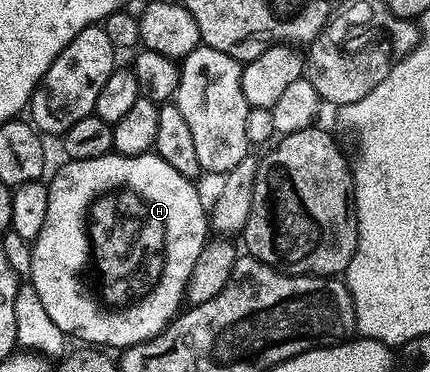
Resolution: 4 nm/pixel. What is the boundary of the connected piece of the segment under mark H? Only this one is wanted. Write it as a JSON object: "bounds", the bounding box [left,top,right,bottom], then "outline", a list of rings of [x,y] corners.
{"bounds":[28,154,210,350],"outline":[[[109,154],[98,158],[68,161],[57,172],[51,173],[47,186],[46,222],[42,222],[42,230],[36,235],[36,239],[31,241],[32,261],[29,262],[28,268],[32,271],[30,282],[34,290],[38,290],[38,298],[42,298],[42,307],[45,308],[46,314],[50,314],[54,326],[58,326],[58,330],[62,330],[65,337],[77,336],[85,345],[103,346],[108,350],[131,348],[132,345],[141,344],[143,340],[149,340],[168,327],[181,311],[180,300],[182,304],[188,291],[190,274],[202,254],[204,245],[210,239],[210,216],[206,211],[206,200],[204,204],[199,190],[195,188],[197,185],[178,174],[178,170],[174,170],[174,166],[170,166],[170,162],[166,162],[161,156]]]}

